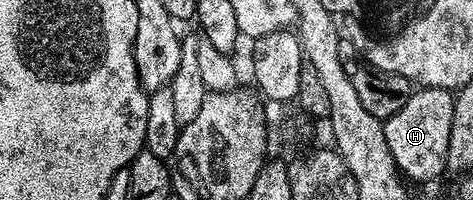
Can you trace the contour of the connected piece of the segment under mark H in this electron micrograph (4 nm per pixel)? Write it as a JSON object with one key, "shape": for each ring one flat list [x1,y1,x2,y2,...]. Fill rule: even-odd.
{"shape":[[424,87,411,94,409,101,405,101,405,105,384,122,383,132,389,153,393,153,396,167,408,180,427,183,447,171,449,129,453,129,454,104,455,95,452,92,443,87]]}

